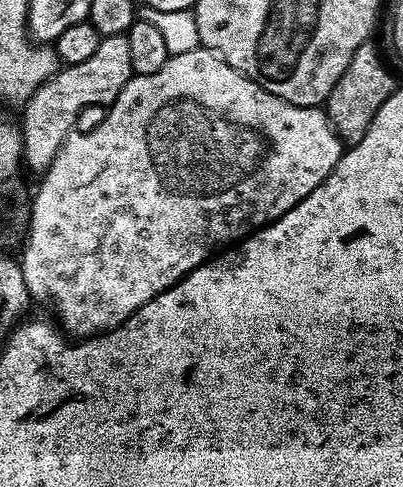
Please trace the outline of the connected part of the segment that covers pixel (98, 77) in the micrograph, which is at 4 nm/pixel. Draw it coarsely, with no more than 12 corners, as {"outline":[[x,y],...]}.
{"outline":[[128,35],[106,36],[25,101],[23,164],[44,174],[84,108],[134,75]]}

